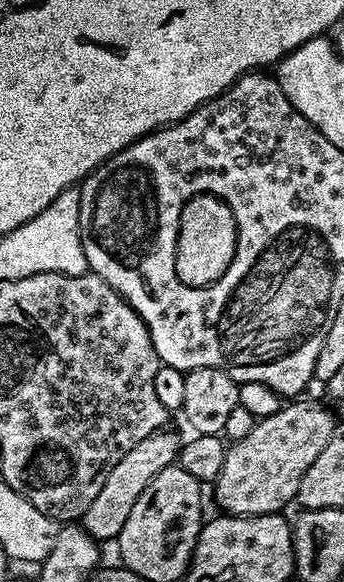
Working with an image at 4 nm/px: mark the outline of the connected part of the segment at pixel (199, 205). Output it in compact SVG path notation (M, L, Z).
M197 190L189 194L177 212L177 246L179 276L189 284L203 284L215 278L227 264L233 250L233 204L213 190Z

